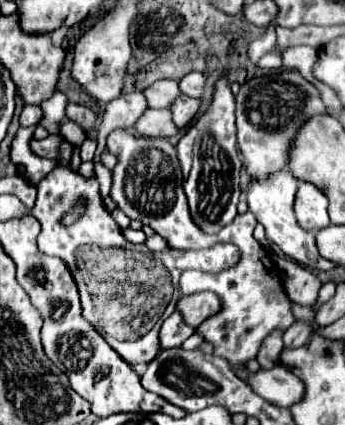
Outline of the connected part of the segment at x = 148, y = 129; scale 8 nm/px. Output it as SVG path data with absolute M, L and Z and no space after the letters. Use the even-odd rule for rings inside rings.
M145 110L135 124L135 130L141 136L155 136L155 138L169 138L177 132L177 126L171 122L171 112L165 110Z

